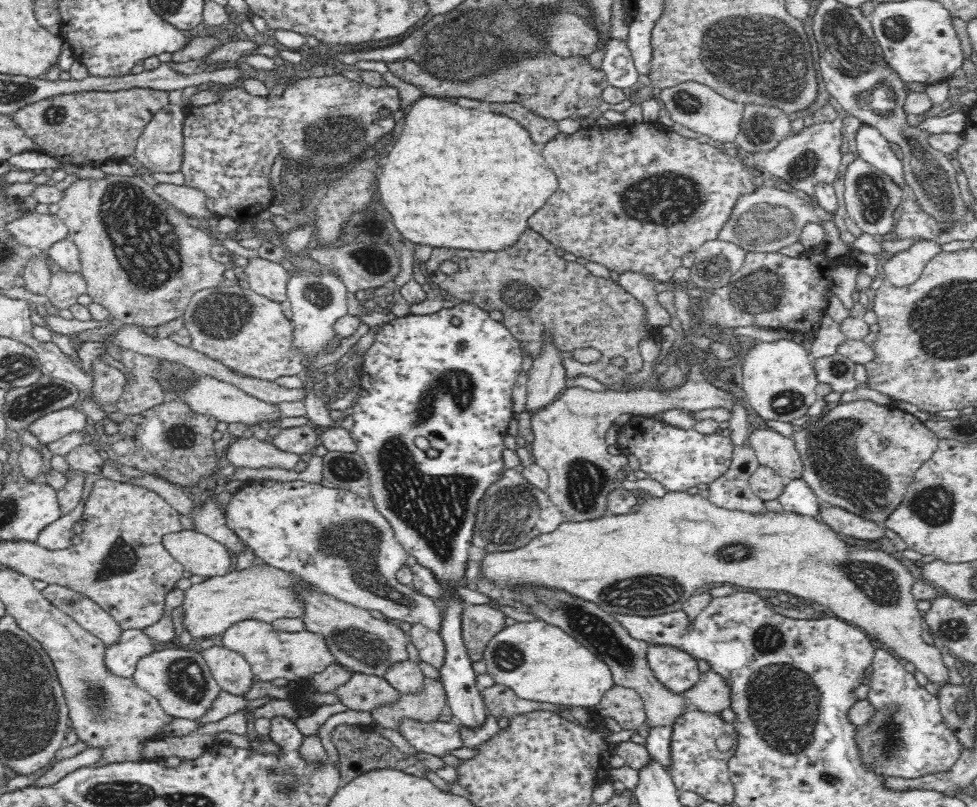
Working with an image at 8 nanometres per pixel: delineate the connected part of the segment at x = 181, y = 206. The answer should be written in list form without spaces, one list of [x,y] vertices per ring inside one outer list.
[[[158,183],[154,186],[155,192],[160,195],[163,200],[166,200],[171,206],[174,206],[187,218],[195,217],[203,221],[219,220],[223,217],[211,212],[208,207],[208,197],[196,188],[175,186],[174,184]]]

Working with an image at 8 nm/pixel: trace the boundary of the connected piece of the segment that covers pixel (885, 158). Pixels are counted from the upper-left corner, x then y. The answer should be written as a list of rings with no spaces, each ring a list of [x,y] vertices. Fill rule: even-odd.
[[[862,123],[856,133],[856,144],[858,158],[884,173],[900,189],[909,186],[902,162],[891,150],[890,142],[884,139],[882,133],[875,126]]]

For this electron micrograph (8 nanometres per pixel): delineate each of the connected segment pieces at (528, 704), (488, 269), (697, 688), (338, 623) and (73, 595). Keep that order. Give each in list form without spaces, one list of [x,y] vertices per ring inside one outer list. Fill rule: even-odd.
[[[500,684],[490,686],[490,688],[484,688],[484,690],[480,692],[480,695],[482,696],[484,707],[487,709],[487,714],[494,716],[496,720],[502,720],[502,718],[506,718],[506,720],[513,721],[517,716],[533,713],[534,711],[548,711],[552,714],[564,714],[564,712],[572,712],[572,710],[574,710],[572,707],[566,707],[562,705],[523,700],[522,698],[519,698],[511,689],[506,688],[506,686],[501,686]]]
[[[535,230],[522,234],[512,248],[496,253],[437,248],[425,266],[428,281],[439,286],[444,295],[473,302],[487,313],[501,310],[501,322],[520,341],[522,352],[534,361],[542,354],[546,341],[558,352],[595,348],[601,353],[600,358],[590,364],[572,357],[560,360],[565,380],[586,376],[595,378],[608,388],[620,387],[628,375],[638,373],[644,366],[640,342],[658,338],[660,328],[649,322],[650,305],[627,292],[619,282],[611,278],[596,278],[576,261],[567,262],[556,254],[555,246]],[[442,260],[456,260],[464,273],[459,276],[438,273],[438,264]],[[615,357],[623,357],[626,364],[614,366],[611,359]]]
[[[712,670],[701,673],[700,681],[682,696],[688,699],[692,709],[703,713],[720,715],[722,710],[730,707],[730,689]]]
[[[314,589],[309,591],[305,601],[306,614],[302,618],[305,629],[324,634],[336,661],[353,673],[385,677],[392,666],[409,660],[408,646],[413,641],[409,632],[398,628],[397,622],[372,618],[370,611]]]
[[[48,585],[43,597],[67,614],[79,626],[98,638],[108,648],[119,644],[123,629],[94,599],[60,585]]]

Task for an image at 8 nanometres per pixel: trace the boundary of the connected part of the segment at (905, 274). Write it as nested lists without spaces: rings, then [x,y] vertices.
[[[915,240],[910,248],[883,261],[886,283],[896,289],[914,285],[922,276],[926,264],[940,252],[940,245],[931,240]]]

